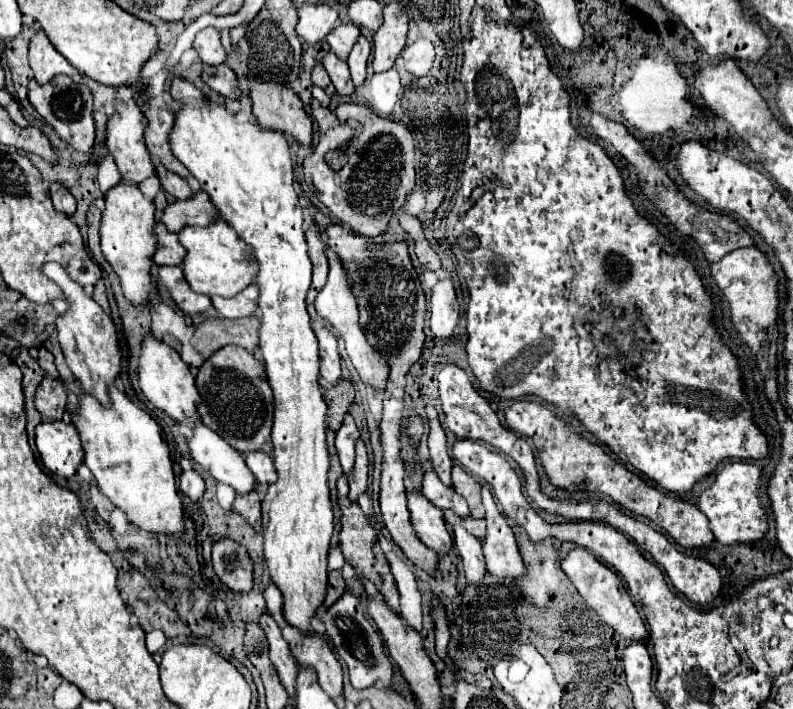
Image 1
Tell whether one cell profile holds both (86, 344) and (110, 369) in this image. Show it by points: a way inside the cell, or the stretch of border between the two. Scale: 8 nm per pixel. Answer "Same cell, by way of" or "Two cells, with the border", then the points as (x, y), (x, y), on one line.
Same cell, by way of (104, 368)

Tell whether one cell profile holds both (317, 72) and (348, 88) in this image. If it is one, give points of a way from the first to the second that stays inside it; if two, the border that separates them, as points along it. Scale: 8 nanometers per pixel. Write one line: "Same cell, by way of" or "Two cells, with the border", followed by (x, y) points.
Two cells, with the border (321, 64), (324, 66), (324, 69), (328, 72), (328, 75), (330, 76), (330, 79), (332, 80), (332, 83), (334, 84), (337, 93)

